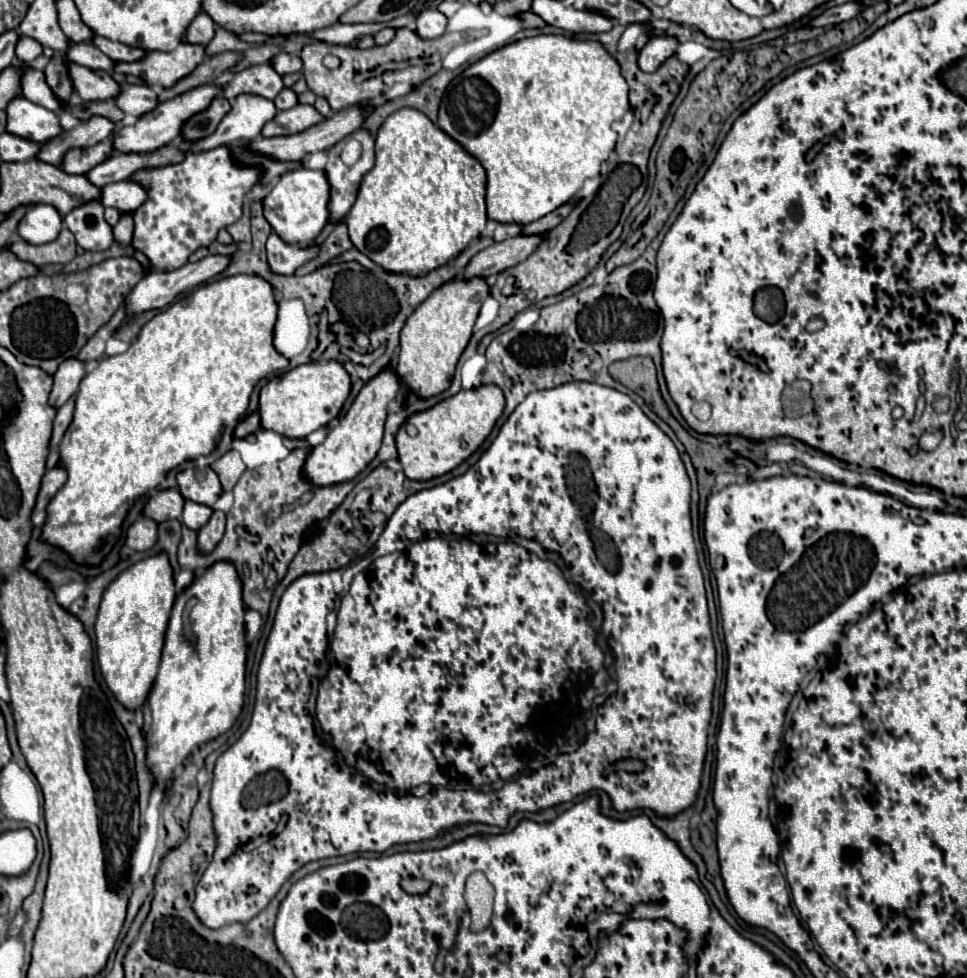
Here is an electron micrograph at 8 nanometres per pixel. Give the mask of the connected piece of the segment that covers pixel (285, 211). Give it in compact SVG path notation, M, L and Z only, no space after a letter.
M296 169L278 179L278 183L272 187L272 191L264 197L264 217L270 223L270 227L276 231L276 235L288 243L310 243L314 241L322 227L328 223L328 197L330 197L330 185L326 181L324 171L312 171L312 169Z

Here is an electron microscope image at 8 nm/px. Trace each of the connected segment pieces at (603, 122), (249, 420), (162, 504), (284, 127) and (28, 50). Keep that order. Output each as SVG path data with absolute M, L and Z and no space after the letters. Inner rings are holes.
M536 35L496 49L454 77L442 97L438 127L486 169L488 219L526 225L566 205L588 177L600 175L600 165L618 139L612 123L620 121L628 109L628 83L602 45L562 35Z
M252 413L252 415L248 415L242 423L238 423L234 435L236 435L238 439L242 439L242 437L246 437L246 435L258 431L258 429L260 429L260 415L258 415L258 413Z
M166 489L166 491L160 491L156 497L148 499L144 513L158 523L164 523L168 519L178 519L182 515L184 501L186 499L178 489Z
M296 105L288 111L278 111L272 121L268 121L262 129L262 137L278 137L278 135L294 135L306 131L312 125L318 125L324 117L316 111L314 105Z
M20 37L16 49L16 61L30 65L38 55L42 55L42 45L30 37Z

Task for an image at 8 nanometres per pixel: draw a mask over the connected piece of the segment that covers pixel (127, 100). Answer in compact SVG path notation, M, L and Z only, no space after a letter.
M122 83L122 97L114 101L126 115L142 117L158 105L158 95L148 85L126 85Z

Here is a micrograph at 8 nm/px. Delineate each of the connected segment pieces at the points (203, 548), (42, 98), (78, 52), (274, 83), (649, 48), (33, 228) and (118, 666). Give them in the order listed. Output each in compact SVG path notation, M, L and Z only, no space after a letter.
M214 511L212 519L198 531L198 551L202 555L214 551L214 547L224 535L224 523L226 523L226 515L222 511Z
M26 67L24 69L24 79L22 79L22 93L28 101L42 105L54 113L62 113L66 105L52 93L52 89L46 83L46 77L42 71Z
M70 45L68 49L68 59L76 65L84 65L88 69L94 69L94 71L112 71L114 69L114 61L104 55L96 45Z
M256 65L234 75L234 79L224 87L222 97L236 99L238 95L260 95L264 99L274 99L284 89L282 77L268 65Z
M658 35L648 39L644 49L638 51L638 67L646 73L656 71L668 57L674 55L676 47L678 47L678 41L668 35Z
M32 205L18 223L18 235L30 245L44 245L58 237L62 217L52 205Z
M164 553L126 569L102 597L94 624L96 657L108 689L130 711L144 705L154 683L174 597L172 567Z

